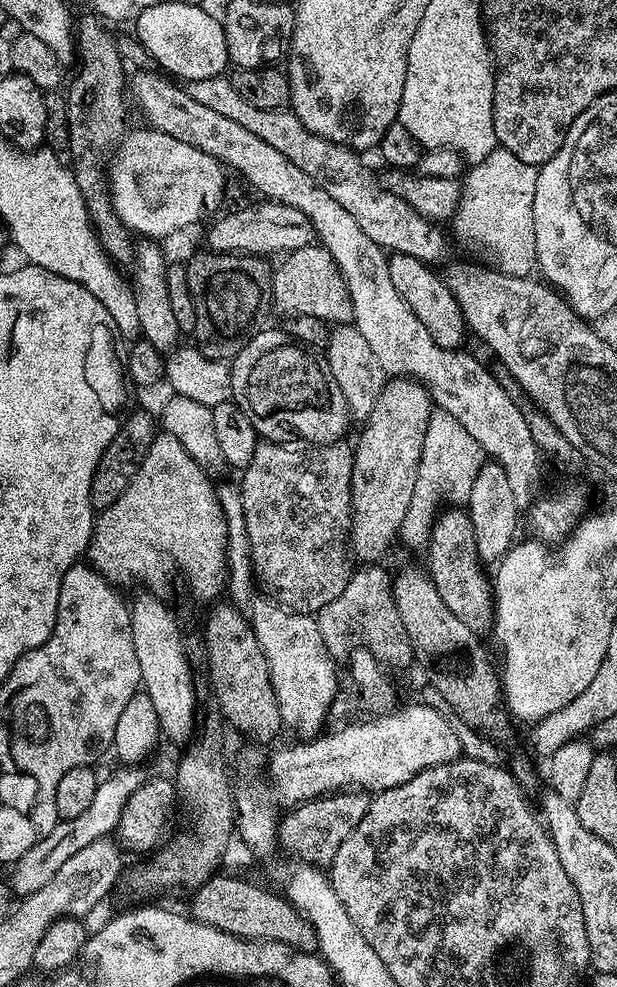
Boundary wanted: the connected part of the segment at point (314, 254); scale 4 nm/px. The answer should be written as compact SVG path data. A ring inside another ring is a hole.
M313 242L302 249L295 249L281 259L281 264L271 273L272 295L275 307L289 312L289 317L313 315L325 322L340 322L346 316L349 303L348 287L332 255L319 243Z

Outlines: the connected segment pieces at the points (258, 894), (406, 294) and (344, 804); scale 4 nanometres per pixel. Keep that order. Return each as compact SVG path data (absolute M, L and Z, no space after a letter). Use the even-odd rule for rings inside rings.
M214 874L191 893L192 919L224 930L226 934L240 936L243 940L280 940L293 946L303 945L306 921L283 895L276 893L275 896L274 893L267 892L248 880L239 880L236 876L220 875Z
M393 252L388 256L388 269L390 282L394 282L394 290L398 290L398 294L409 304L422 325L426 326L434 342L444 348L459 349L464 344L464 336L466 337L464 315L454 294L450 294L450 290L444 284L443 275L436 273L435 276L432 273L435 271L424 261L401 252Z
M341 790L327 796L318 796L297 804L291 809L288 817L281 819L278 832L282 844L289 848L289 853L299 859L317 866L331 865L334 854L338 854L338 846L346 842L346 838L358 826L358 822L366 814L369 797L360 790Z

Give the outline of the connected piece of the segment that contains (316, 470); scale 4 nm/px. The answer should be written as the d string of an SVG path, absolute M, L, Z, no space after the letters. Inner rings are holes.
M288 438L281 444L275 444L268 440L257 443L254 450L254 458L250 458L247 468L243 469L244 480L239 481L242 496L242 511L245 514L246 534L249 536L249 556L252 559L252 570L255 579L265 588L267 595L278 604L283 604L292 612L302 612L305 614L320 614L325 611L327 604L332 604L341 599L346 590L346 582L352 576L354 564L350 556L350 509L352 506L352 467L354 466L354 451L351 443L344 444L343 439L335 440L332 444L314 444L299 438Z

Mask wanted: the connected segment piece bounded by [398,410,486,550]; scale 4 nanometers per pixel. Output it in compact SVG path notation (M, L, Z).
M441 410L432 411L430 422L426 422L426 438L422 438L422 454L416 467L414 498L410 498L410 510L406 510L406 516L400 523L399 542L408 548L427 549L432 523L436 521L442 505L449 502L460 506L467 501L470 486L485 460L486 456L478 442L457 418Z

